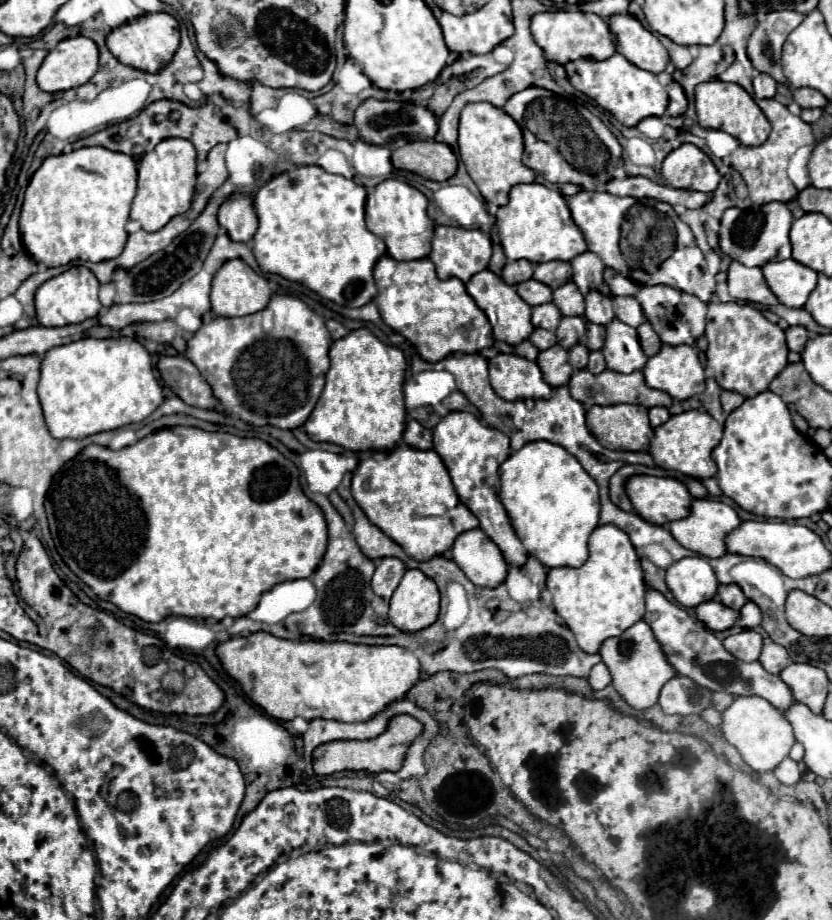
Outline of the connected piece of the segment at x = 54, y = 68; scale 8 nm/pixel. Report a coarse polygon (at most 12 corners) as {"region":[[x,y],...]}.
{"region":[[91,38],[61,40],[43,60],[45,92],[79,88],[97,72]]}

